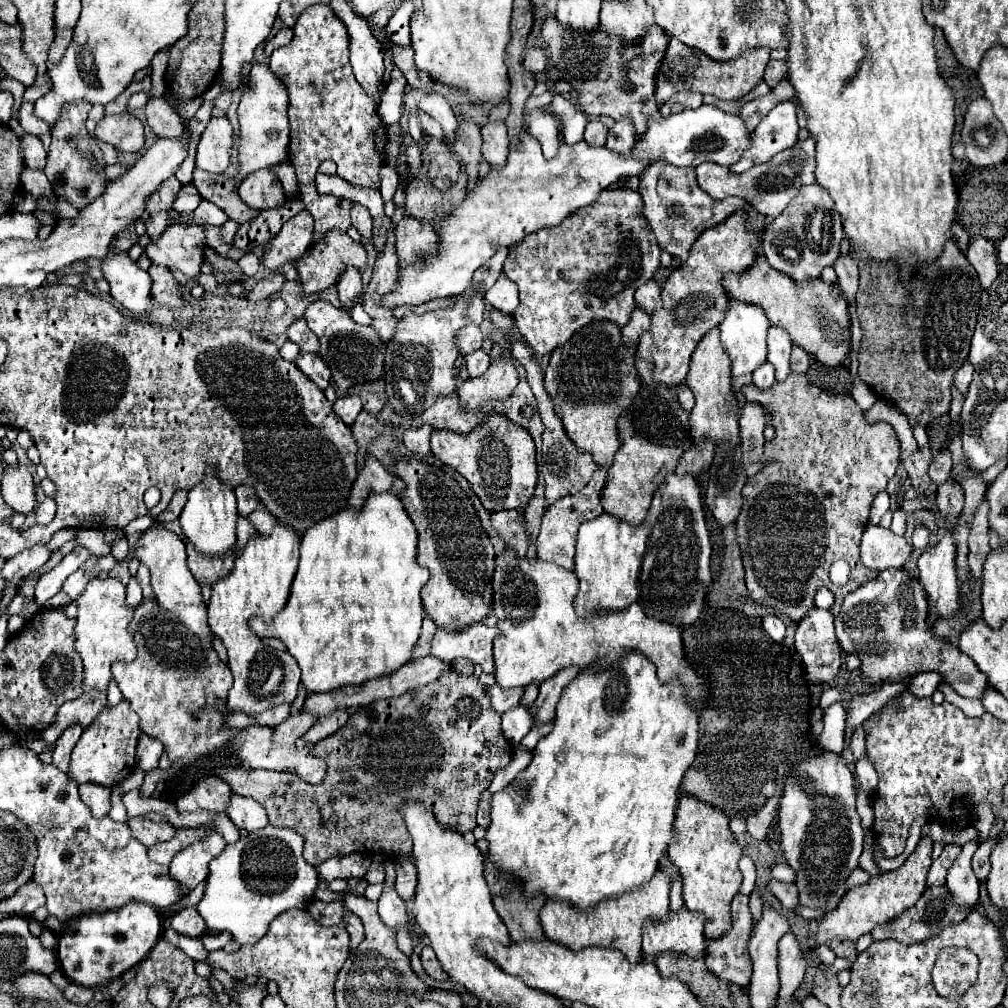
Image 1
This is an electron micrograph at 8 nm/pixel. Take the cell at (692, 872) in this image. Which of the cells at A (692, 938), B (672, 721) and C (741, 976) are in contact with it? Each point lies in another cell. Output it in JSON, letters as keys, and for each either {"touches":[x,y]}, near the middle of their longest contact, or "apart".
{"A":{"touches":[703,920]},"B":{"touches":[673,825]},"C":{"touches":[730,919]}}

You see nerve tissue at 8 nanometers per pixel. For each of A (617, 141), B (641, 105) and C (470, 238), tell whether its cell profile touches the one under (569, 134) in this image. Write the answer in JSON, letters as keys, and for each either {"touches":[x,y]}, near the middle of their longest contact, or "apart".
{"A":"apart","B":{"touches":[582,109]},"C":{"touches":[573,143]}}

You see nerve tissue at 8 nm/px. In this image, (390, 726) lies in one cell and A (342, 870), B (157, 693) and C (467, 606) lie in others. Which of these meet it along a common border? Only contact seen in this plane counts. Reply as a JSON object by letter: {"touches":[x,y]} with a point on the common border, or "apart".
{"A":{"touches":[344,855]},"B":{"touches":[295,771]},"C":"apart"}

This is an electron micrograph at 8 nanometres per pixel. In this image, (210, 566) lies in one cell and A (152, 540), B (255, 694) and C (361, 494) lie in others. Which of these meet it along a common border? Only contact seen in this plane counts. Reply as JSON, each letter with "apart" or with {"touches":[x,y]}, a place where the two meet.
{"A":{"touches":[189,569]},"B":{"touches":[225,575]},"C":"apart"}

